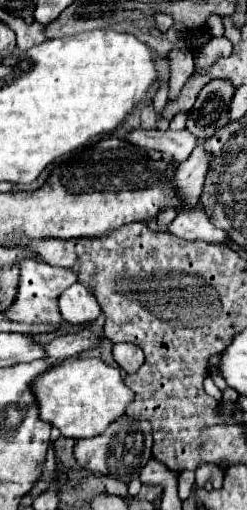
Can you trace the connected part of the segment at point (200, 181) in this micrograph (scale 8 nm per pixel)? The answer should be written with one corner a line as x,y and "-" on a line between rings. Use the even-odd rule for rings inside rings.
200,141
188,161
180,163
176,169
176,185
180,185
180,193
184,193
184,197
188,197
190,201
188,205
184,205
184,209
192,209
198,203
198,195
202,193
210,161
214,159
212,153
206,151
204,143
206,141

